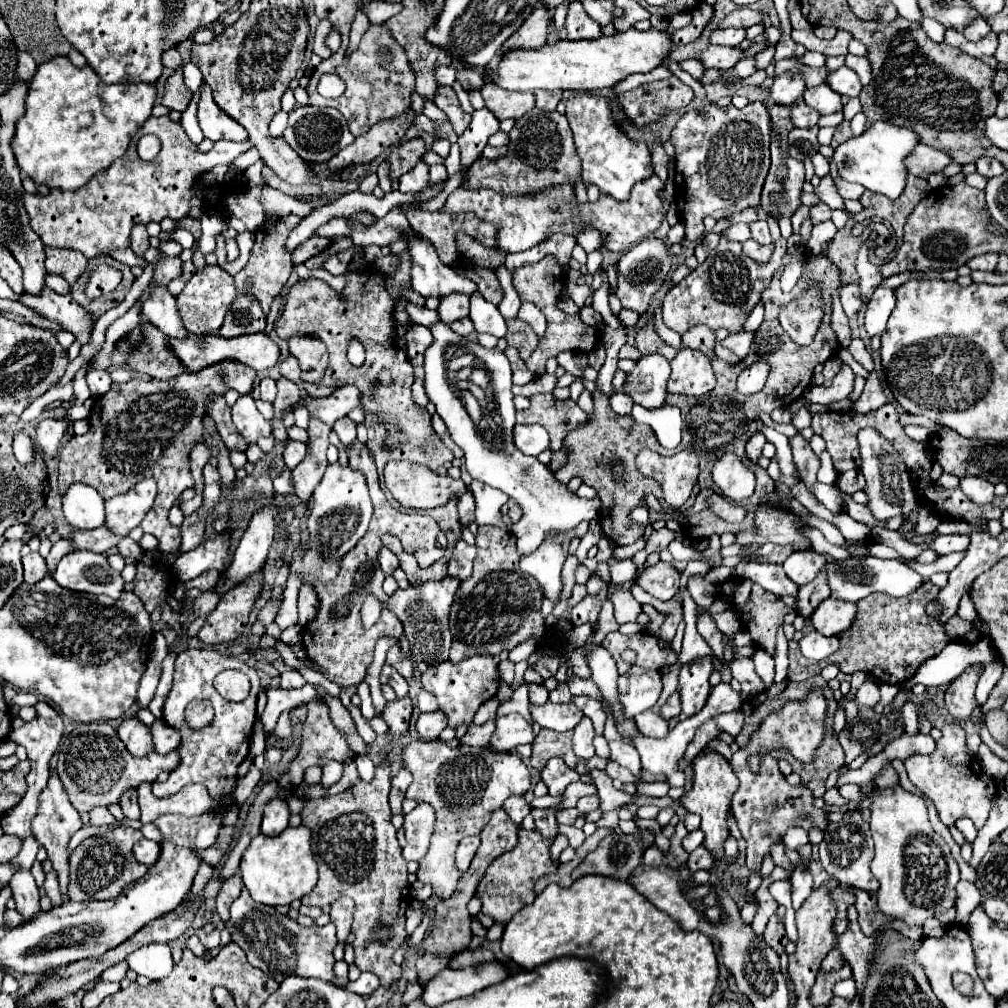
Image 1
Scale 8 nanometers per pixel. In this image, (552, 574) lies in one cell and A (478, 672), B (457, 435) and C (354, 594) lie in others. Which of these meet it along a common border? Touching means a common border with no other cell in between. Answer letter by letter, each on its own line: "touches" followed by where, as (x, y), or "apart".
A: apart
B: touches (538, 548)
C: apart

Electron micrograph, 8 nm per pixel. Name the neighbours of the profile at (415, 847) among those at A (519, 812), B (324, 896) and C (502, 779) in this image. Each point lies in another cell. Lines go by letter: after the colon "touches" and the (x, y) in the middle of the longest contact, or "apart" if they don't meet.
A: apart
B: touches (403, 855)
C: touches (433, 827)

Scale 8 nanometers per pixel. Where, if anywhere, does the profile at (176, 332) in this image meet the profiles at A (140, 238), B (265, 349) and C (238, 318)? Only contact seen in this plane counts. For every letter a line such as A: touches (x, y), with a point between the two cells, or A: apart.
A: apart
B: touches (179, 339)
C: apart

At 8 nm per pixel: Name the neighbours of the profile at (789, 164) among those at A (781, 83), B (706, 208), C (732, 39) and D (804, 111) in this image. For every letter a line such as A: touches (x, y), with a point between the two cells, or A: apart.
A: touches (779, 105)
B: touches (770, 156)
C: apart
D: touches (790, 118)

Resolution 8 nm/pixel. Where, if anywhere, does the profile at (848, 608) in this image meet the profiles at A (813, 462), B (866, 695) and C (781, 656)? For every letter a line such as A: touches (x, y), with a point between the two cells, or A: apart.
A: apart
B: apart
C: apart

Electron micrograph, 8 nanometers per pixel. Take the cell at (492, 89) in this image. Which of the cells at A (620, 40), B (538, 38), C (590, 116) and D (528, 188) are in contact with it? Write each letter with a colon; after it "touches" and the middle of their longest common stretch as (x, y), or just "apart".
A: touches (506, 88)
B: apart
C: apart
D: touches (525, 113)

